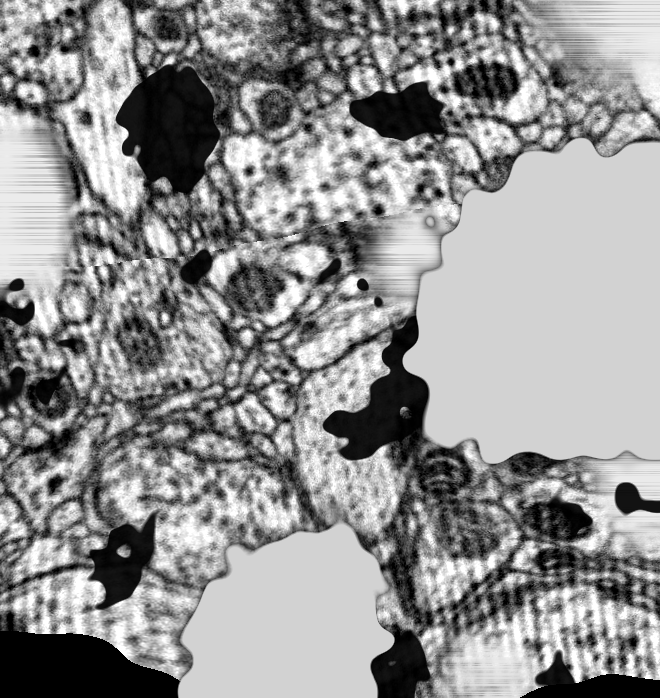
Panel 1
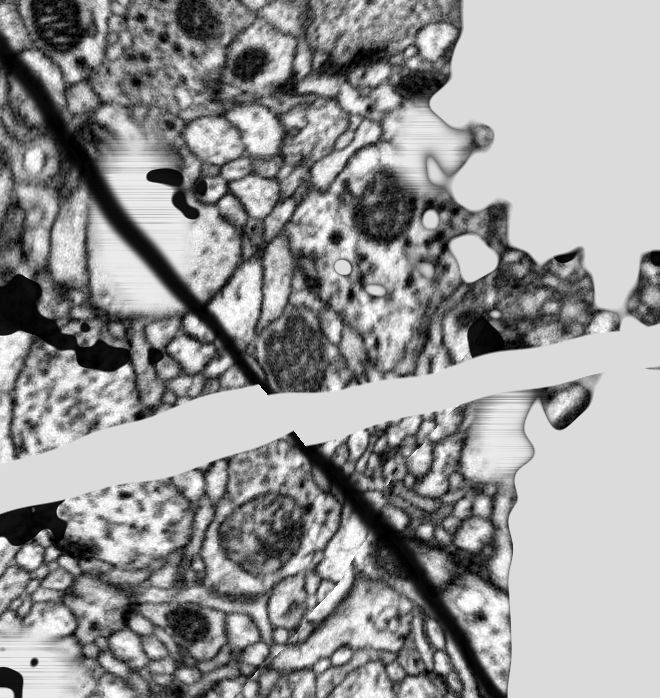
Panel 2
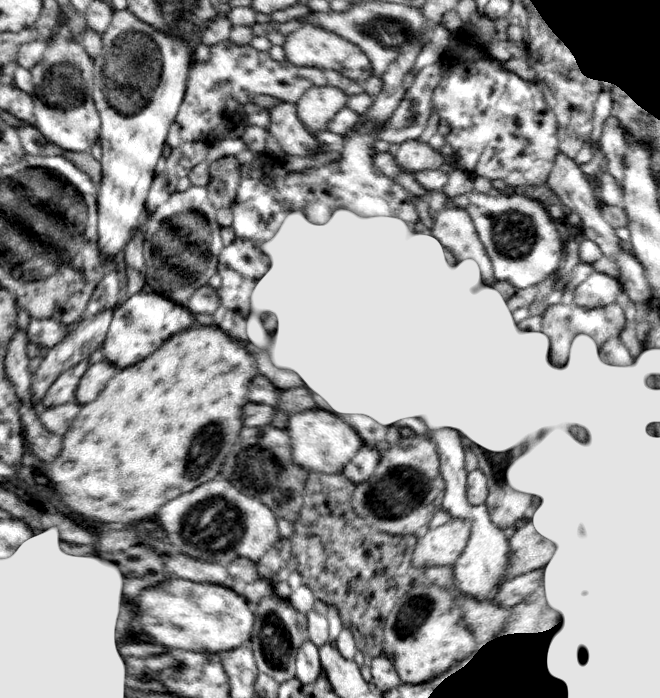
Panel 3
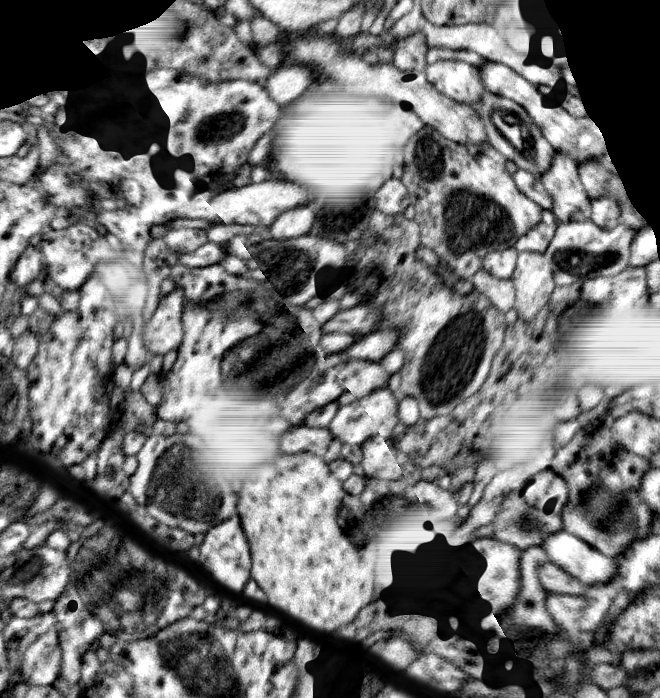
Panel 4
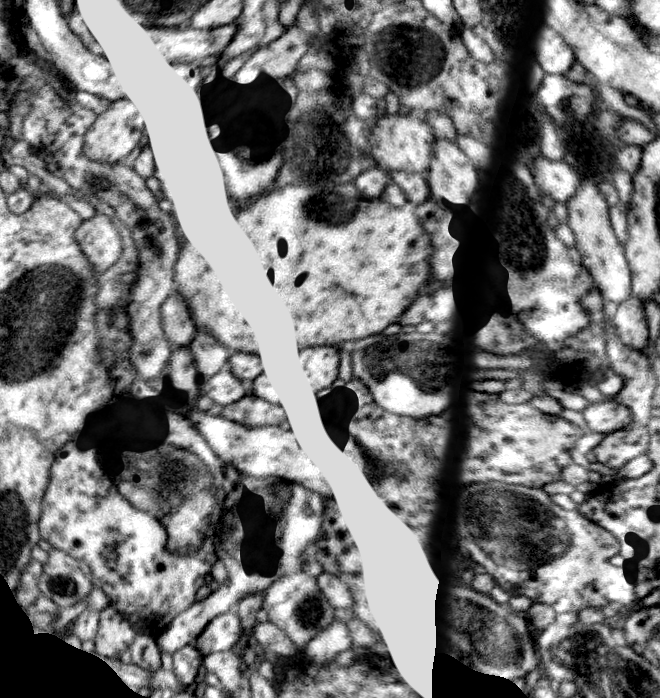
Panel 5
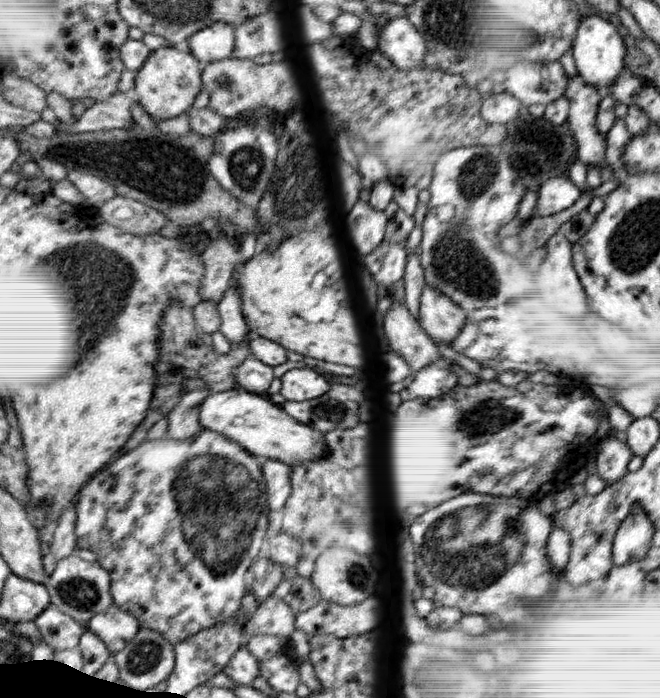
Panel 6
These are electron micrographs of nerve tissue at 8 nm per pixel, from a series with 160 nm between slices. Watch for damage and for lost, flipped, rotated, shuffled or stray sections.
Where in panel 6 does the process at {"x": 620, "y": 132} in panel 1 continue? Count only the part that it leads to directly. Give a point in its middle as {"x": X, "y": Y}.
{"x": 584, "y": 103}

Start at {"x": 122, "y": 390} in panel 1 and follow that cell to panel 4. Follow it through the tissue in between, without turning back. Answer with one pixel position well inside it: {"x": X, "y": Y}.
{"x": 124, "y": 580}

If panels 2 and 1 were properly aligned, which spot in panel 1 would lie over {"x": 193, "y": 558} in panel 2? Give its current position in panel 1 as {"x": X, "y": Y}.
{"x": 121, "y": 405}

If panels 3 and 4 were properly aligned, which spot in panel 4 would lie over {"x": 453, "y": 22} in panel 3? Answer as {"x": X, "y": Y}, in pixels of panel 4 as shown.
{"x": 80, "y": 155}

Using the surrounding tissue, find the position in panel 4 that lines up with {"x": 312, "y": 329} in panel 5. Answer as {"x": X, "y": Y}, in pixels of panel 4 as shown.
{"x": 257, "y": 548}

